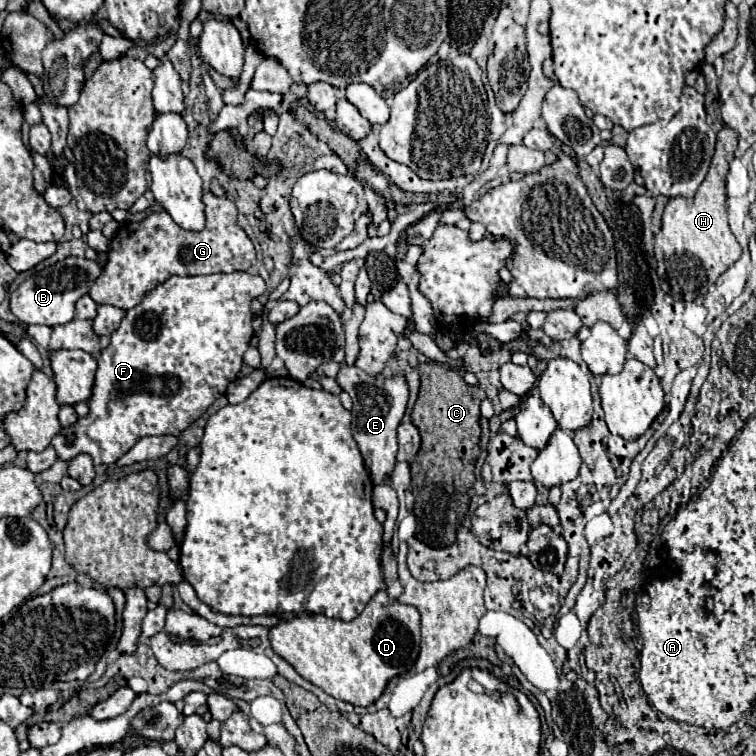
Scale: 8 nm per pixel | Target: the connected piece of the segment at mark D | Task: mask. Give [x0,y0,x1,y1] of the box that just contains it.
[270,591,420,707]

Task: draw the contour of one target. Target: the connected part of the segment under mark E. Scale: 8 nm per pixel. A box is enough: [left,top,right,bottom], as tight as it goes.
[336,363,408,485]

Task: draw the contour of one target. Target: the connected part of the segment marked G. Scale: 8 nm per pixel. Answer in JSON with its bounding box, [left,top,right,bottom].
[90,191,256,309]

